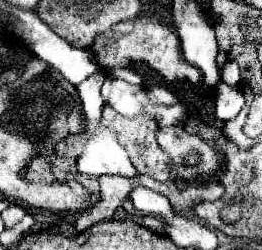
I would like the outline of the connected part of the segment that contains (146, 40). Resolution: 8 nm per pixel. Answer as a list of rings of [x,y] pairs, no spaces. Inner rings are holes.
[[[140,17],[136,23],[136,29],[118,41],[106,41],[106,33],[98,35],[92,51],[96,55],[98,65],[102,65],[102,67],[110,67],[110,69],[112,67],[128,67],[134,61],[144,61],[144,63],[152,65],[152,69],[156,69],[166,81],[189,81],[194,85],[199,85],[202,80],[201,72],[194,69],[192,65],[188,65],[186,59],[182,57],[180,41],[176,39],[176,33],[152,17]],[[164,59],[168,59],[166,61],[168,67],[188,67],[188,69],[164,69]]]

